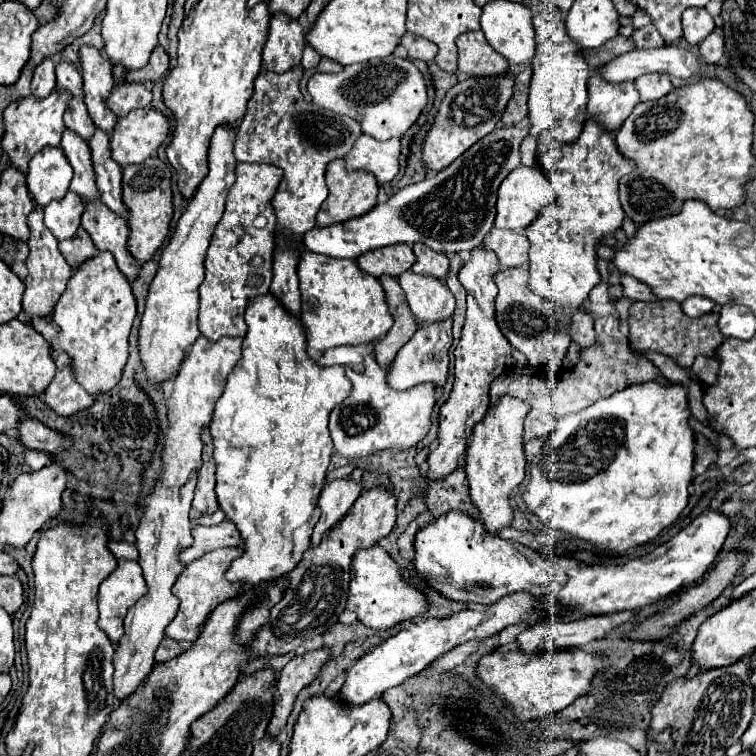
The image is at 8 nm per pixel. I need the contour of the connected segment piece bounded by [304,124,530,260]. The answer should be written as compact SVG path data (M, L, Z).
M498 124L490 136L484 136L484 140L476 142L460 160L454 160L448 168L440 170L438 174L430 176L428 180L416 182L412 186L406 186L398 190L394 196L390 196L384 204L378 204L372 208L372 212L348 220L344 224L332 224L326 228L312 228L304 234L304 246L310 252L324 254L330 258L350 258L356 260L360 254L374 250L374 248L384 248L392 244L416 244L422 242L428 248L446 254L446 252L464 252L464 250L474 250L480 246L480 240L490 232L494 218L496 218L496 192L502 180L520 164L520 142L528 136L528 124L526 126L502 126Z

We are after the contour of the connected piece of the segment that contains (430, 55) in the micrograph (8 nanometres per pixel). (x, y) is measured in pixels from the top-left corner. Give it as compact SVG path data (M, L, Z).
M406 32L400 40L400 44L408 50L408 58L412 60L424 60L424 62L432 62L436 56L436 44L424 40L422 36L410 34Z

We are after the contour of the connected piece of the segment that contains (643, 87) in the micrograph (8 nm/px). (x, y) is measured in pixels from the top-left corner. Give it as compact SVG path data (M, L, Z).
M644 74L644 76L634 80L634 86L636 86L642 102L658 100L674 88L668 74Z

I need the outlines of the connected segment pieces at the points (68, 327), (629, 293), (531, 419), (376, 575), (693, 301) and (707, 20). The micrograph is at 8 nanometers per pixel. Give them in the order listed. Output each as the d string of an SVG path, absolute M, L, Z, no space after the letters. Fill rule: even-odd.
M100 252L86 260L68 280L52 312L52 322L58 326L54 344L70 356L76 382L84 386L88 394L96 396L110 392L120 382L122 368L128 360L128 334L134 318L136 302L130 282L118 270L110 252Z
M628 274L622 276L622 288L624 288L624 296L626 298L632 298L632 300L644 300L644 302L656 302L658 300L654 296L654 292L646 284L634 280Z
M598 260L598 270L602 274L602 280L592 292L590 292L590 304L588 312L592 312L594 318L594 330L596 330L596 342L582 350L580 360L570 370L548 370L548 368L508 368L490 388L490 398L496 400L496 396L510 394L520 396L530 404L530 412L524 422L524 440L528 438L542 438L550 436L556 422L572 412L580 412L586 406L594 404L600 398L608 398L614 392L640 382L660 380L660 370L646 360L642 352L632 350L628 338L618 330L618 312L614 308L614 302L608 298L608 264L604 260Z
M378 544L358 550L352 558L350 568L352 570L350 570L346 610L356 612L358 620L364 626L374 630L388 630L398 622L420 616L422 612L428 610L428 602L424 594L418 590L418 586L408 580L402 580L396 564L392 564L392 558Z
M690 296L682 302L682 310L686 312L686 316L702 316L710 312L712 308L714 308L714 302L702 296Z
M688 8L682 14L682 26L684 40L690 46L698 46L714 30L714 18L706 12L706 8Z

